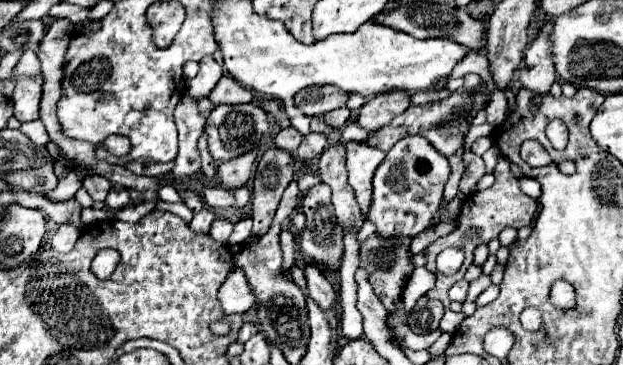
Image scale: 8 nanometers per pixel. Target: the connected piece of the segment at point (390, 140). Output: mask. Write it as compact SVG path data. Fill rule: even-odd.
M481 86L481 88L475 90L475 92L465 92L465 90L453 92L449 98L439 100L439 102L425 104L425 106L409 106L403 114L399 114L397 118L393 118L393 120L389 122L389 126L383 126L383 128L379 128L377 132L371 132L369 138L367 138L367 144L377 146L377 148L389 152L389 150L393 148L393 144L399 142L401 138L413 136L413 134L421 134L421 136L425 136L443 156L451 156L451 154L455 154L457 148L463 144L463 136L465 136L465 132L469 130L469 120L477 114L479 108L485 108L487 100L489 100L487 90L485 90L485 86Z

